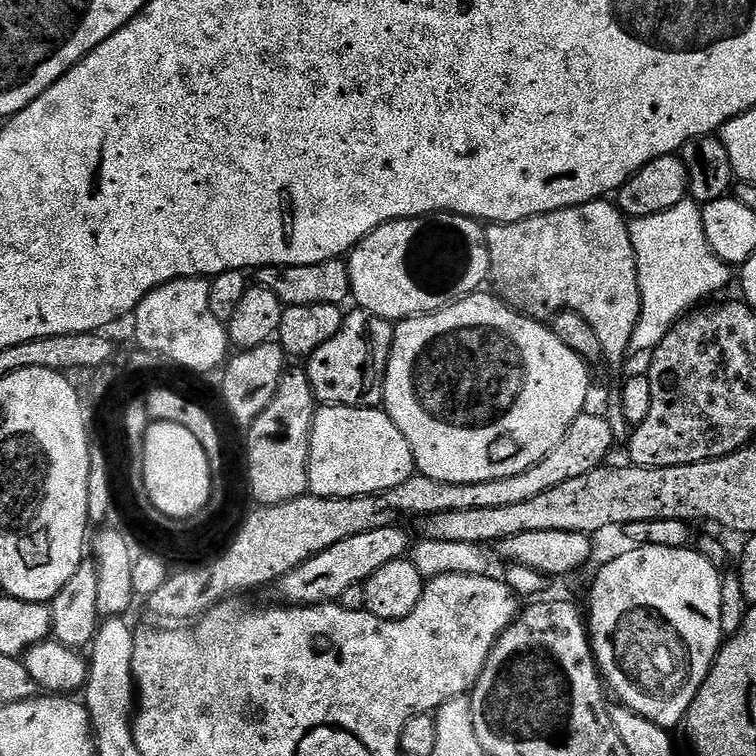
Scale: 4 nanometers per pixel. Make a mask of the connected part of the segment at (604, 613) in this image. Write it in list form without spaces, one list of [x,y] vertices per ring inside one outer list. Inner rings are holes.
[[[632,546],[621,556],[613,558],[609,564],[604,564],[600,568],[600,573],[596,576],[596,581],[592,584],[592,593],[588,596],[588,612],[586,608],[586,627],[590,633],[592,642],[592,655],[596,658],[596,666],[600,669],[607,687],[616,691],[616,696],[623,707],[631,712],[637,712],[642,718],[654,722],[658,726],[669,730],[683,725],[684,716],[690,710],[690,702],[694,702],[694,694],[702,686],[710,666],[714,662],[716,653],[719,652],[724,631],[722,630],[722,572],[721,569],[704,557],[700,551],[686,548],[667,548],[666,546]]]

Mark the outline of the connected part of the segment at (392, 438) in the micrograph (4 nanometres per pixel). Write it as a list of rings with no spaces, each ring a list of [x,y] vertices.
[[[324,406],[312,423],[308,447],[308,492],[322,498],[354,498],[402,486],[416,472],[410,442],[380,408]]]

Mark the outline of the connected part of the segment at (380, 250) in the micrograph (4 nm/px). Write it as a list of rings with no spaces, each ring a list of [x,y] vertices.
[[[445,212],[411,220],[391,220],[378,226],[352,249],[346,263],[352,283],[351,299],[357,300],[360,303],[357,305],[371,316],[399,322],[437,312],[481,291],[489,279],[490,250],[485,229],[477,221],[470,216]]]

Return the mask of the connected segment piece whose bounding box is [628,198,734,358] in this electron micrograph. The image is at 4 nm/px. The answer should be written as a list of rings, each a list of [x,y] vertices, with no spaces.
[[[689,198],[678,202],[678,206],[670,206],[670,210],[662,210],[662,214],[635,217],[629,223],[630,242],[634,246],[634,258],[638,266],[638,290],[640,291],[640,317],[638,326],[634,326],[634,334],[628,347],[629,357],[635,358],[645,352],[651,354],[670,334],[677,320],[689,315],[697,307],[699,300],[720,292],[728,283],[733,283],[734,272],[724,261],[719,260],[709,246],[704,229],[704,214],[701,205]]]

